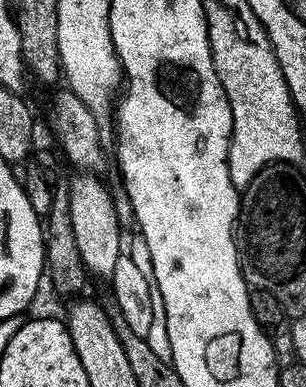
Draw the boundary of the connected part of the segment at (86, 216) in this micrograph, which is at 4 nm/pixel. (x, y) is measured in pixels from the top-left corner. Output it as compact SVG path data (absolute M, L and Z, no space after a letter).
M92 172L73 173L72 182L67 183L70 200L70 225L74 227L74 240L78 244L78 256L82 256L87 273L96 278L111 279L114 264L122 253L120 229L122 223L117 215L114 198Z

